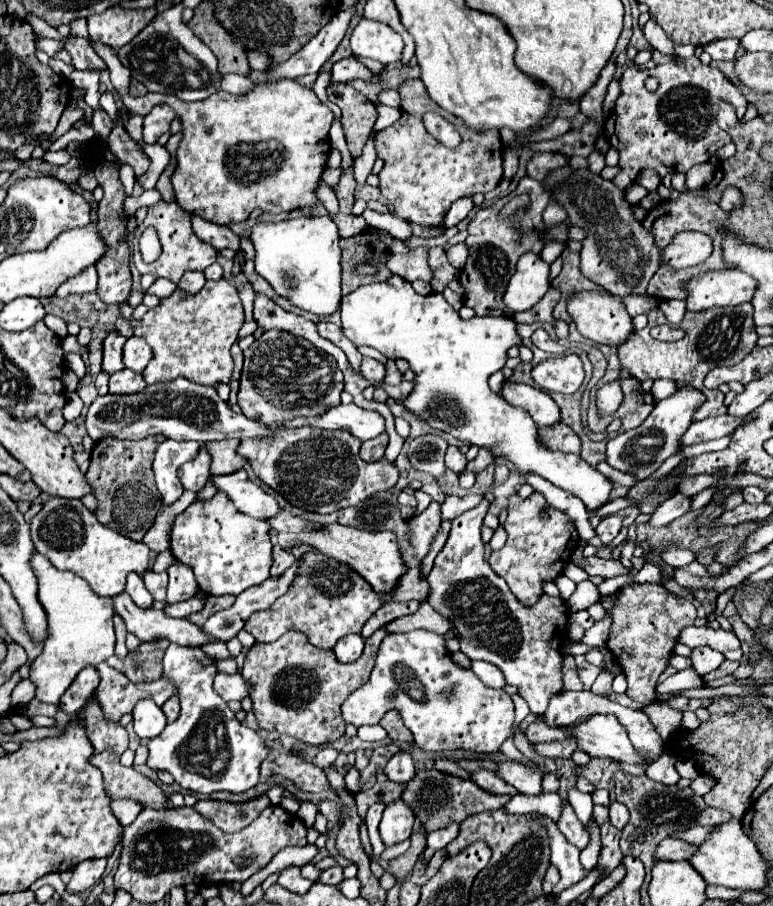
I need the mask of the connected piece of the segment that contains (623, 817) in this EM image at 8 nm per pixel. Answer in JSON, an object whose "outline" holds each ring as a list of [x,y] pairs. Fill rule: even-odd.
{"outline":[[[612,802],[610,804],[610,822],[612,822],[614,828],[622,830],[626,826],[626,822],[628,822],[628,808],[624,804],[620,804],[620,802]]]}

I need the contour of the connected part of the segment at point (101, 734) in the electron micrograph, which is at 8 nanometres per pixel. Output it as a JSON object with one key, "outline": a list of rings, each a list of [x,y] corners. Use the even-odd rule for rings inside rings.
{"outline":[[[98,702],[88,704],[86,730],[88,730],[88,738],[90,738],[96,752],[110,750],[110,752],[122,754],[128,748],[126,730],[120,724],[104,720],[104,714],[102,714],[102,708]]]}

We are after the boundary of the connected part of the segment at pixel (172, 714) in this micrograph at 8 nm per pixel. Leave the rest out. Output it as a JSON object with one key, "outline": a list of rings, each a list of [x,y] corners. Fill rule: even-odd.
{"outline":[[[170,696],[170,698],[164,702],[162,710],[164,710],[164,714],[166,714],[168,722],[174,722],[174,720],[178,718],[178,714],[180,714],[180,704],[178,704],[178,698],[176,698],[176,696]]]}

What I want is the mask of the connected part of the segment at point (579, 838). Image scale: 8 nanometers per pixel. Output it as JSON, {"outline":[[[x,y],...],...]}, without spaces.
{"outline":[[[564,800],[564,812],[560,814],[560,820],[558,820],[558,828],[560,828],[560,832],[566,836],[566,840],[570,844],[574,844],[580,850],[586,848],[586,844],[590,840],[590,834],[582,828],[582,824],[578,822],[570,802],[566,802],[566,800]]]}

